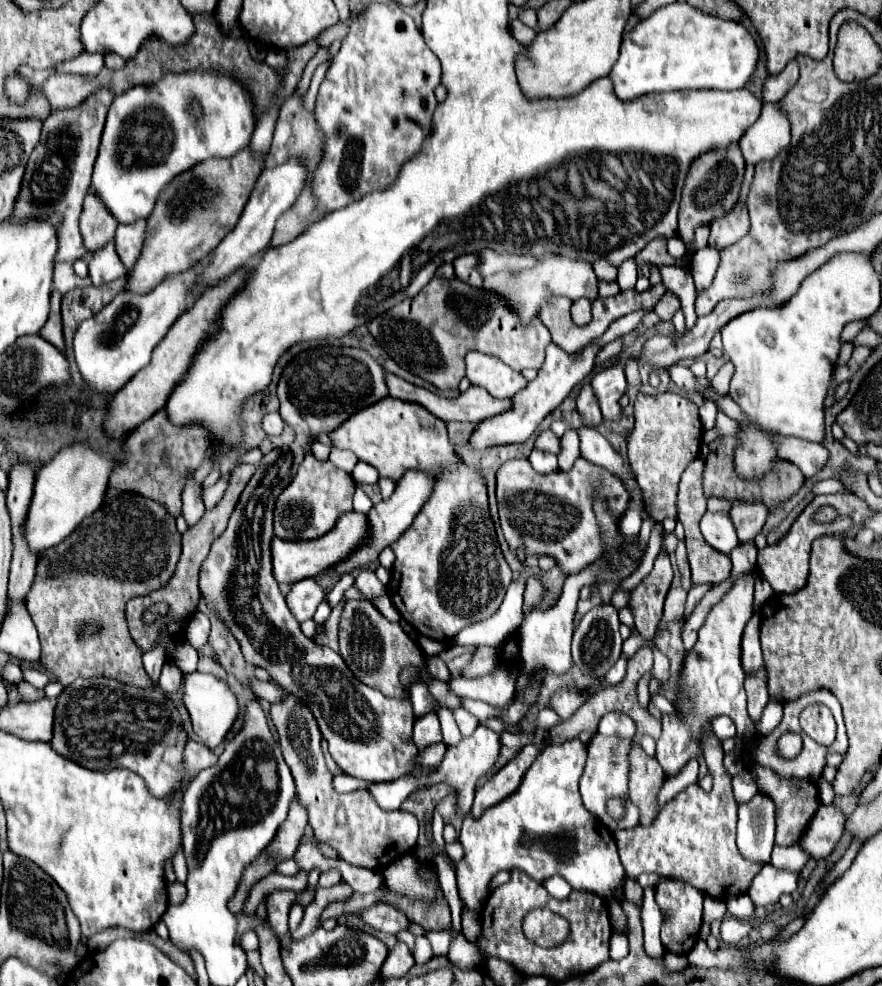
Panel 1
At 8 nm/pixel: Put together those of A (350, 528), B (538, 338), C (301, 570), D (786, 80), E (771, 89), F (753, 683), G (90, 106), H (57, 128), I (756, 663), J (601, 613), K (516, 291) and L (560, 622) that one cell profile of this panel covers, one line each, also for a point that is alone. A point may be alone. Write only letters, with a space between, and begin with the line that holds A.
A C
B
D E
F
G H
I
J
K
L

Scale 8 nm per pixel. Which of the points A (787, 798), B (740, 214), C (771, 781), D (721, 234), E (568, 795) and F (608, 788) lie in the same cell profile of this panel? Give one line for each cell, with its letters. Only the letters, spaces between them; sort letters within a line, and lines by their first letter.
A C
B D
E
F

